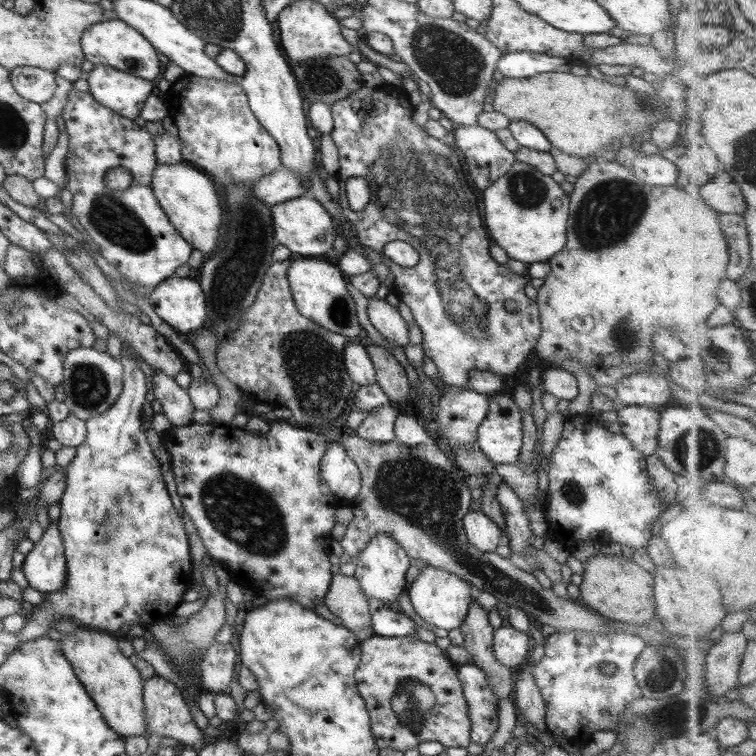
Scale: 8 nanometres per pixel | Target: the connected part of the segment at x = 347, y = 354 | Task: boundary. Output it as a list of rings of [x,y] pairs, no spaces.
[[[348,342],[344,349],[344,360],[347,373],[356,385],[370,386],[377,383],[375,368],[366,347]]]

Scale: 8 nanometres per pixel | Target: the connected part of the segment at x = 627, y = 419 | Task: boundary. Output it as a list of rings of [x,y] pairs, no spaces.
[[[626,406],[617,410],[617,422],[624,436],[645,457],[656,454],[661,413],[656,408]]]

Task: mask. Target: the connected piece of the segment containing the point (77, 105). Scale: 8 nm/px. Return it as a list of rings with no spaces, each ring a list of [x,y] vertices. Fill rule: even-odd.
[[[74,88],[68,94],[67,104],[61,115],[65,120],[65,130],[70,137],[65,169],[67,189],[73,194],[71,213],[74,221],[79,229],[85,230],[86,234],[100,246],[98,252],[119,273],[132,282],[138,282],[142,286],[153,289],[160,282],[174,275],[178,266],[186,264],[193,251],[192,246],[174,229],[154,194],[152,179],[158,164],[153,136],[135,121],[115,114],[96,102],[90,92],[80,92]],[[116,165],[127,168],[133,176],[132,184],[122,192],[110,190],[103,179],[105,172]]]

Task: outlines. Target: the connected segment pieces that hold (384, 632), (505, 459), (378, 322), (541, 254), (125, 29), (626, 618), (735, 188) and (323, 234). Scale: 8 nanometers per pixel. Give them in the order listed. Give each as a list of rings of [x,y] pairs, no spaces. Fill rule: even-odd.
[[[381,607],[371,616],[374,634],[384,637],[416,636],[416,622],[400,610]]]
[[[504,390],[488,397],[488,412],[477,432],[478,447],[494,465],[518,465],[524,444],[521,409]]]
[[[371,297],[368,300],[367,314],[374,328],[389,340],[394,340],[398,345],[409,345],[408,325],[397,307],[394,307],[386,299]]]
[[[516,161],[504,176],[496,179],[496,182],[482,191],[485,227],[488,228],[490,238],[506,251],[509,258],[526,262],[526,264],[550,263],[551,258],[565,247],[570,199],[569,194],[552,177],[546,176],[533,166]]]
[[[104,20],[90,27],[81,34],[81,50],[85,59],[94,65],[101,64],[126,74],[134,74],[144,81],[153,82],[162,76],[164,65],[156,55],[156,49],[136,30],[133,30],[122,20]]]
[[[594,555],[584,564],[583,581],[579,586],[582,600],[590,610],[612,621],[645,624],[656,619],[654,616],[655,578],[652,576],[653,574],[648,574],[640,566],[636,566],[634,560],[629,560],[624,555]]]
[[[720,170],[714,178],[701,188],[705,201],[721,213],[745,215],[749,202],[737,183],[734,175],[726,170]]]
[[[305,195],[271,206],[271,217],[275,240],[293,252],[294,257],[326,256],[326,252],[333,247],[334,239],[340,235],[337,220],[332,218],[323,204]]]

